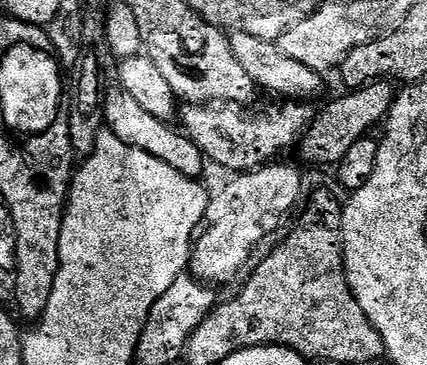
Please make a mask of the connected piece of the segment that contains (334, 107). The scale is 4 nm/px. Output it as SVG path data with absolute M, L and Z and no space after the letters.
M381 81L365 87L349 90L348 95L340 95L332 99L321 111L317 110L312 116L312 123L304 132L298 143L298 152L308 163L321 163L329 169L335 168L350 153L354 141L365 138L372 126L383 124L388 118L398 91L391 82Z

